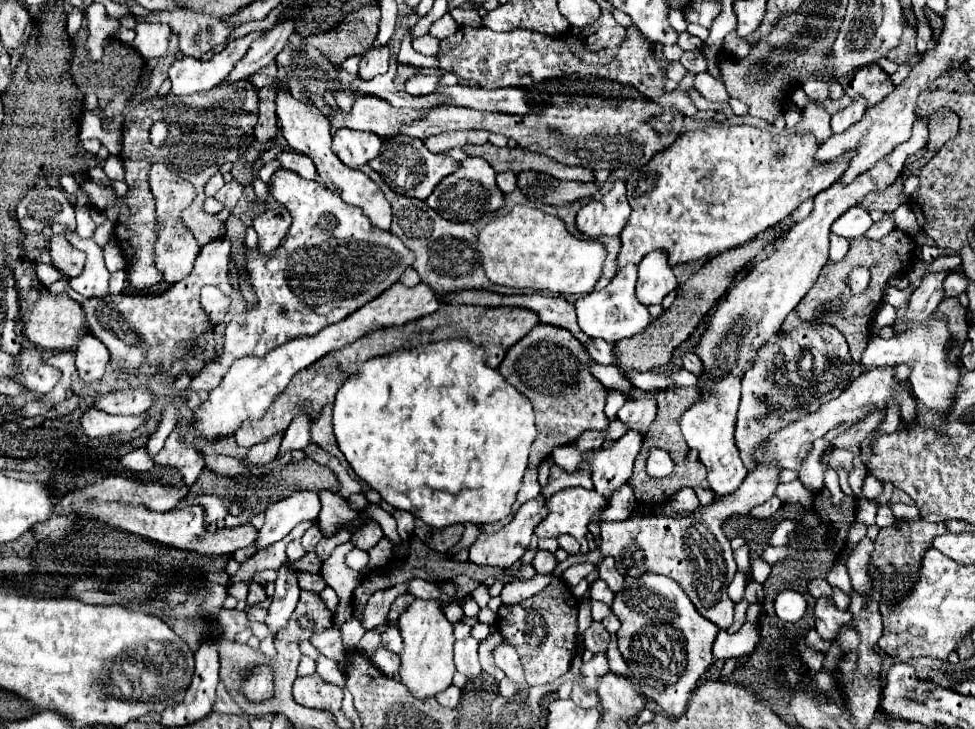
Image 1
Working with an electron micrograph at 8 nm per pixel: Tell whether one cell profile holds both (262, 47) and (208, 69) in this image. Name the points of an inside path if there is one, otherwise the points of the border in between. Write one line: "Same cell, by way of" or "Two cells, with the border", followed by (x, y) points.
Two cells, with the border (224, 83), (224, 79), (233, 70), (233, 66), (241, 60), (242, 55), (246, 54), (253, 40), (260, 38), (264, 32)

